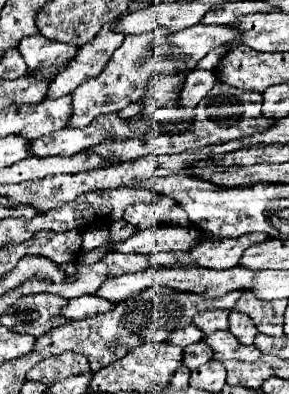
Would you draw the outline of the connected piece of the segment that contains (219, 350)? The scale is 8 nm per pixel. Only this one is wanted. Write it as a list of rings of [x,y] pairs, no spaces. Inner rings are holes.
[[[230,330],[226,332],[216,332],[216,334],[206,334],[202,338],[214,352],[214,360],[244,360],[244,362],[254,362],[260,358],[260,350],[256,346],[244,346],[238,342],[236,336],[232,336]]]

